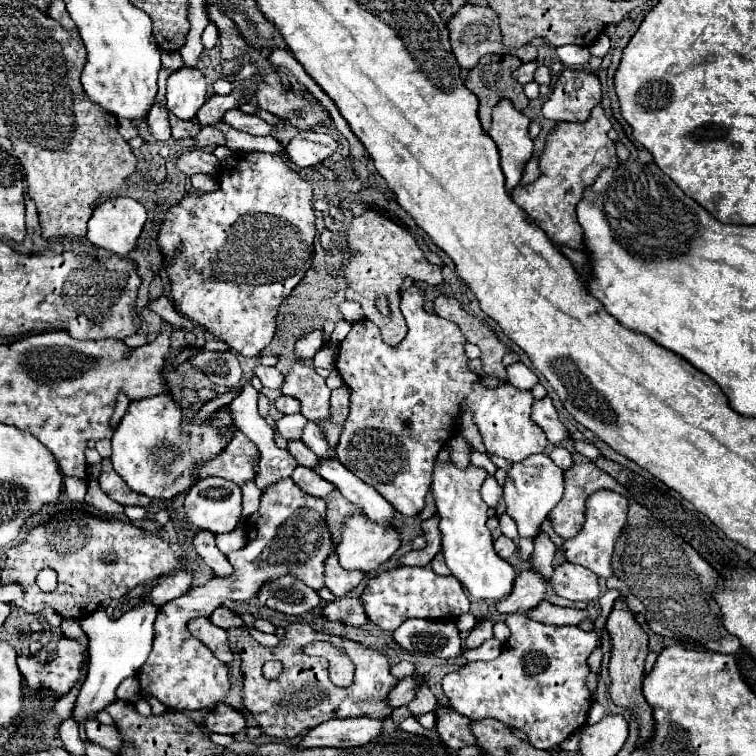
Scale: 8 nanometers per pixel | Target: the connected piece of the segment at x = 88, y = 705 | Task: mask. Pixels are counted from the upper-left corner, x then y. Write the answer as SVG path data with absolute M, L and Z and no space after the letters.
M141 604L125 612L119 620L109 620L105 610L97 610L79 622L85 636L89 638L89 672L73 708L73 718L77 724L83 724L91 716L97 716L113 700L117 700L117 694L115 694L117 686L125 678L135 676L139 672L141 664L147 660L151 652L153 624L155 624L157 612L159 612L159 606Z

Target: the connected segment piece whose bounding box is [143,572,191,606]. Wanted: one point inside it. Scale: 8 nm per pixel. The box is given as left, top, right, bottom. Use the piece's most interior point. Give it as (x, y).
(176, 584)

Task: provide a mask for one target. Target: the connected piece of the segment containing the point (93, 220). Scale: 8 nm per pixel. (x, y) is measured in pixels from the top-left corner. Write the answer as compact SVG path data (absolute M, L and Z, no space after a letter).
M133 198L105 200L97 204L89 218L87 238L91 244L109 254L127 256L135 248L145 218L145 208Z

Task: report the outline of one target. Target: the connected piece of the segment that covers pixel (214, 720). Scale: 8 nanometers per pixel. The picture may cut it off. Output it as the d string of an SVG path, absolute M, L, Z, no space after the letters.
M215 704L201 722L209 732L215 734L237 734L245 728L245 716L241 712L235 712L227 704Z

